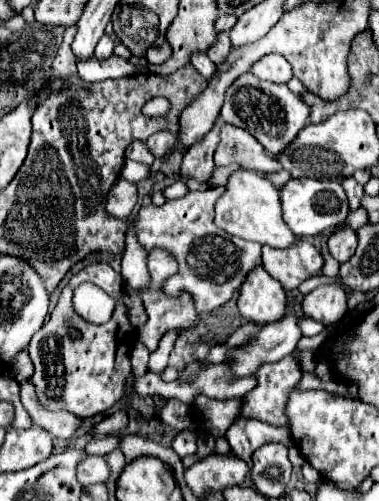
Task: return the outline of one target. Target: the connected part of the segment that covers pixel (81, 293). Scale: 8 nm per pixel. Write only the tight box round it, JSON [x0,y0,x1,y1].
[73,283,113,324]

